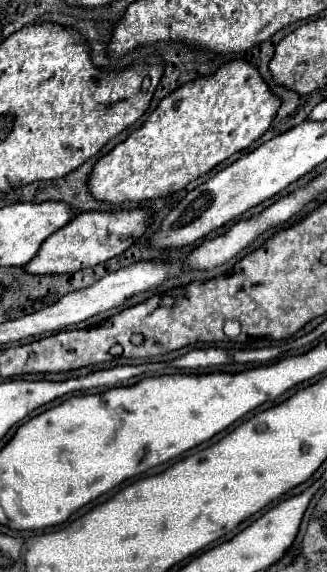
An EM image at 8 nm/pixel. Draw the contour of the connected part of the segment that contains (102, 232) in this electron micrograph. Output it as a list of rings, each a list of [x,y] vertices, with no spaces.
[[[119,210],[119,212],[83,212],[65,224],[65,228],[51,234],[31,262],[23,266],[27,274],[71,274],[79,268],[97,266],[123,254],[149,228],[151,214],[147,210]]]

